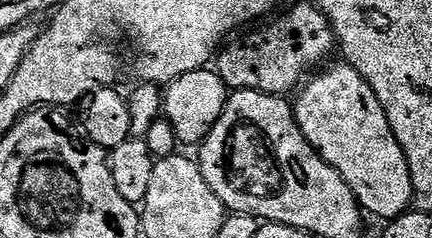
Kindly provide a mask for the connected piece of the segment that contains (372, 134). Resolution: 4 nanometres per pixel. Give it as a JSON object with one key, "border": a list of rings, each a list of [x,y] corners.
{"border":[[[339,61],[336,67],[328,66],[320,70],[314,77],[306,80],[305,86],[298,92],[299,100],[294,100],[295,120],[301,133],[313,145],[313,149],[326,163],[353,189],[359,206],[368,216],[376,215],[382,221],[398,219],[412,210],[415,201],[413,177],[409,173],[409,161],[397,141],[393,137],[393,129],[389,125],[389,117],[385,117],[385,109],[381,109],[381,101],[377,101],[377,93],[369,89],[369,81],[357,73],[351,64]]]}

